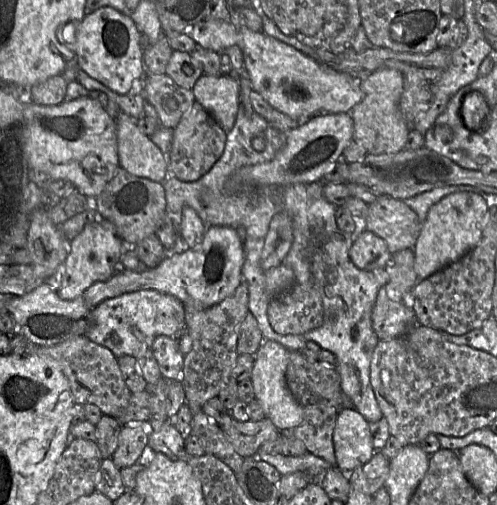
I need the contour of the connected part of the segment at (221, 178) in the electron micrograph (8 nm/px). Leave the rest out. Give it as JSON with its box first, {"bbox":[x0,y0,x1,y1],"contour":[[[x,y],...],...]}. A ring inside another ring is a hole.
{"bbox":[164,97,383,423],"contour":[[[239,97],[239,108],[235,124],[231,131],[227,133],[223,154],[212,169],[195,182],[184,182],[171,175],[168,175],[164,180],[166,213],[173,220],[175,230],[178,230],[178,235],[182,210],[184,207],[189,206],[197,212],[207,227],[226,226],[235,229],[240,225],[246,229],[247,236],[263,239],[267,235],[272,217],[280,212],[288,213],[292,219],[294,239],[282,264],[294,271],[296,283],[312,283],[314,285],[320,293],[324,311],[322,325],[303,335],[310,338],[310,341],[319,344],[322,349],[329,350],[335,354],[337,359],[336,370],[341,378],[341,390],[344,395],[352,401],[353,407],[369,423],[376,422],[383,417],[383,414],[371,386],[370,364],[373,351],[380,339],[373,330],[371,316],[378,291],[382,287],[382,275],[378,276],[378,273],[361,270],[351,261],[349,250],[353,244],[355,234],[346,233],[337,227],[335,221],[336,206],[325,199],[323,195],[323,182],[264,186],[251,185],[243,182],[240,178],[236,178],[232,182],[233,178],[243,167],[272,160],[285,146],[286,141],[287,133],[269,125],[267,120],[258,113],[254,112],[251,116],[247,116]],[[258,132],[265,132],[266,135],[266,146],[262,151],[256,151],[251,143],[253,136]]]}

